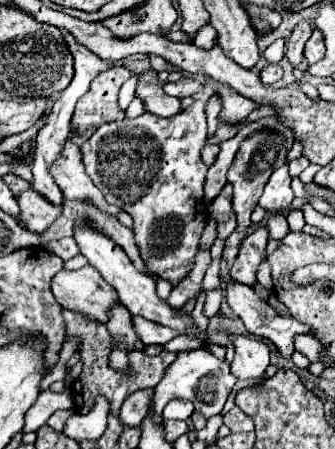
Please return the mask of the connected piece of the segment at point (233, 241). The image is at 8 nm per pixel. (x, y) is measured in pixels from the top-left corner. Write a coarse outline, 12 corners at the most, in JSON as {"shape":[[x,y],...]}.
{"shape":[[282,134],[244,138],[228,170],[238,226],[226,240],[232,266],[270,174],[288,160]]}

